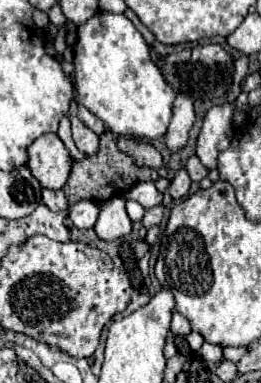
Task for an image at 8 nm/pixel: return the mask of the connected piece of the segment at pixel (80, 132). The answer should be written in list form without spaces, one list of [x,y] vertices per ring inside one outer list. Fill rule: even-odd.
[[[73,98],[69,108],[73,141],[81,153],[93,155],[99,149],[99,137],[77,119],[77,111],[78,104]]]

